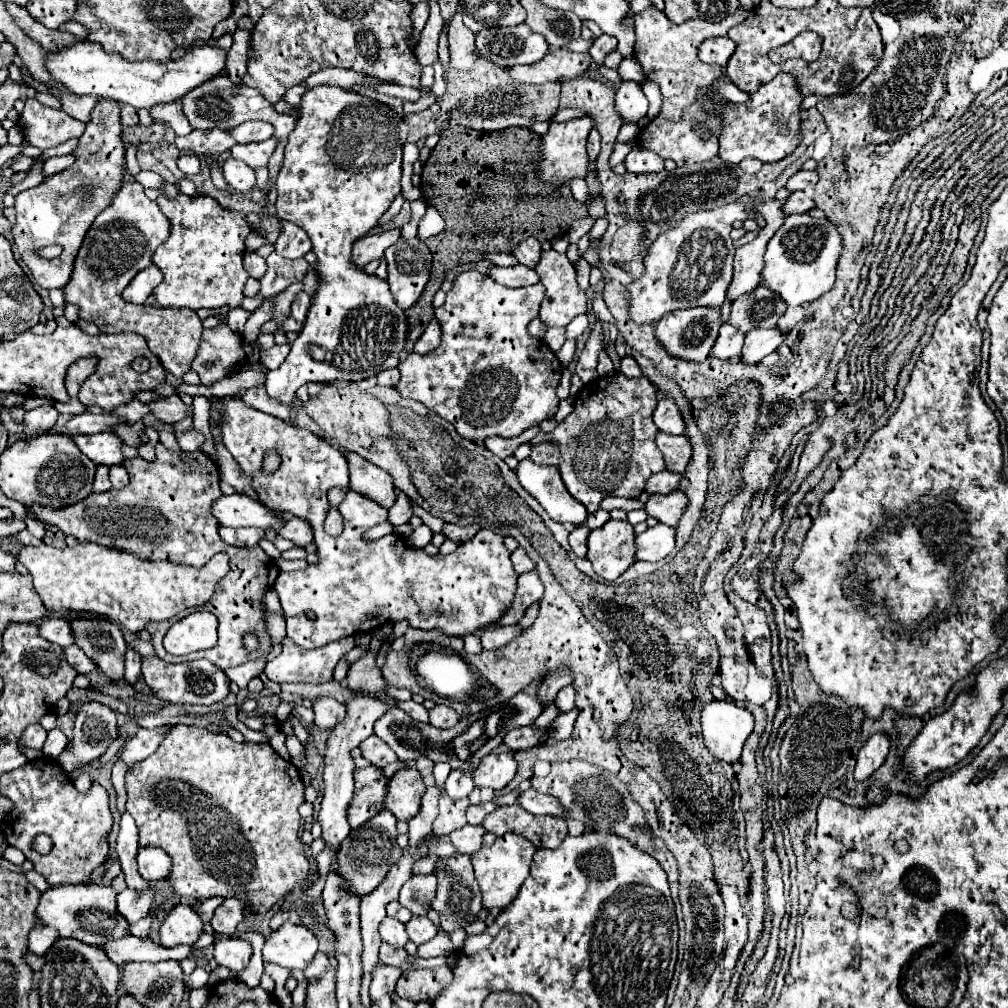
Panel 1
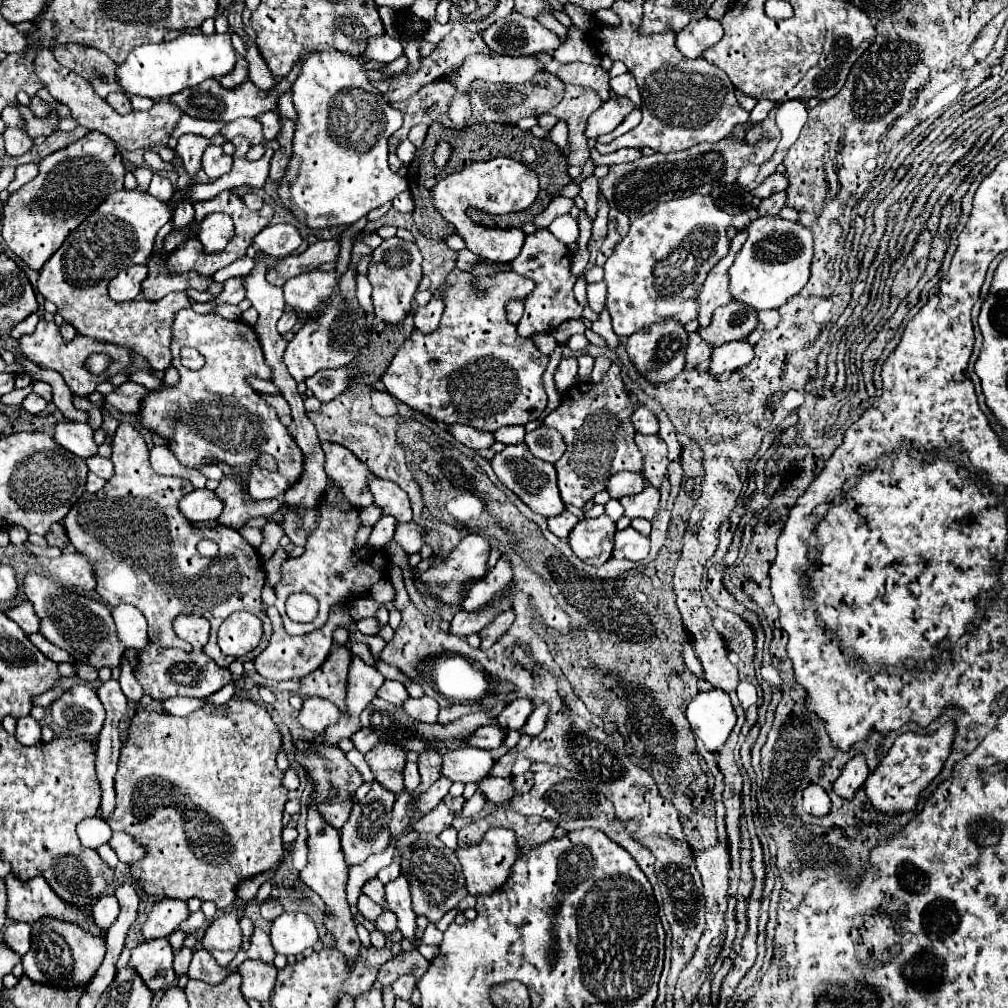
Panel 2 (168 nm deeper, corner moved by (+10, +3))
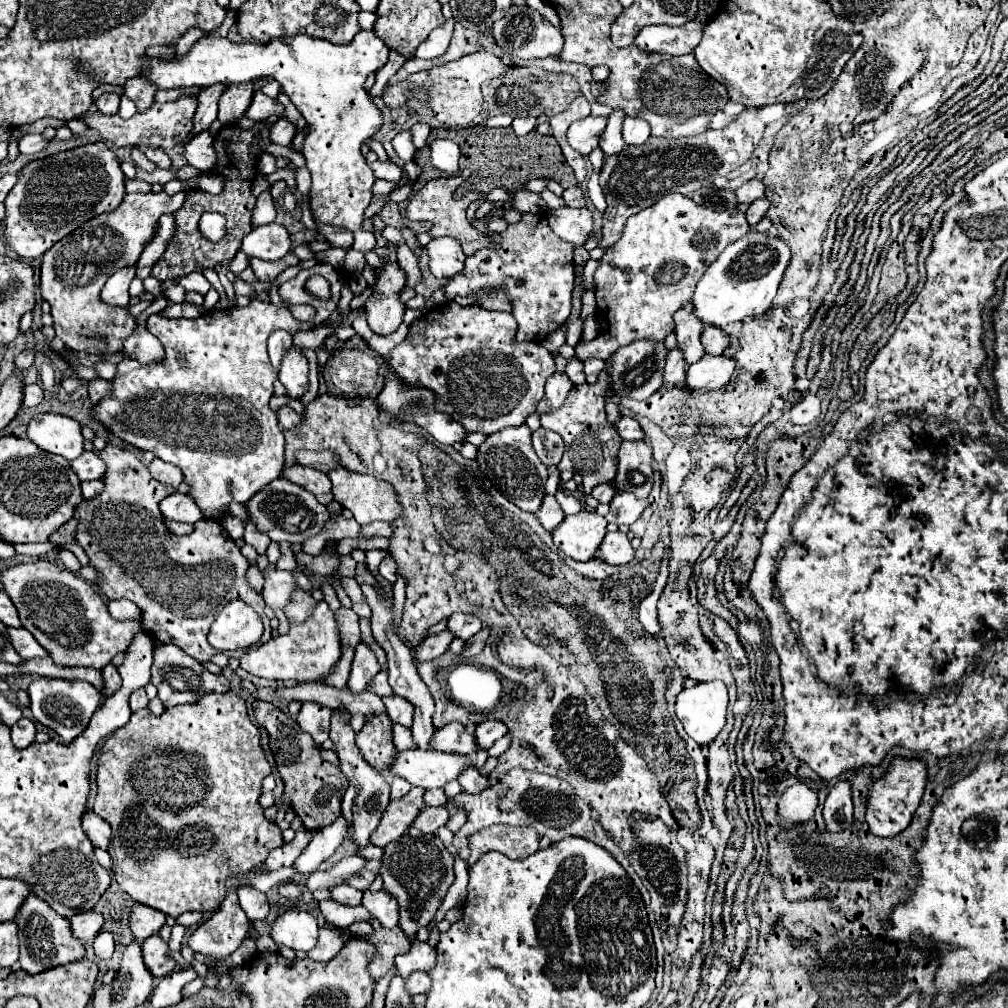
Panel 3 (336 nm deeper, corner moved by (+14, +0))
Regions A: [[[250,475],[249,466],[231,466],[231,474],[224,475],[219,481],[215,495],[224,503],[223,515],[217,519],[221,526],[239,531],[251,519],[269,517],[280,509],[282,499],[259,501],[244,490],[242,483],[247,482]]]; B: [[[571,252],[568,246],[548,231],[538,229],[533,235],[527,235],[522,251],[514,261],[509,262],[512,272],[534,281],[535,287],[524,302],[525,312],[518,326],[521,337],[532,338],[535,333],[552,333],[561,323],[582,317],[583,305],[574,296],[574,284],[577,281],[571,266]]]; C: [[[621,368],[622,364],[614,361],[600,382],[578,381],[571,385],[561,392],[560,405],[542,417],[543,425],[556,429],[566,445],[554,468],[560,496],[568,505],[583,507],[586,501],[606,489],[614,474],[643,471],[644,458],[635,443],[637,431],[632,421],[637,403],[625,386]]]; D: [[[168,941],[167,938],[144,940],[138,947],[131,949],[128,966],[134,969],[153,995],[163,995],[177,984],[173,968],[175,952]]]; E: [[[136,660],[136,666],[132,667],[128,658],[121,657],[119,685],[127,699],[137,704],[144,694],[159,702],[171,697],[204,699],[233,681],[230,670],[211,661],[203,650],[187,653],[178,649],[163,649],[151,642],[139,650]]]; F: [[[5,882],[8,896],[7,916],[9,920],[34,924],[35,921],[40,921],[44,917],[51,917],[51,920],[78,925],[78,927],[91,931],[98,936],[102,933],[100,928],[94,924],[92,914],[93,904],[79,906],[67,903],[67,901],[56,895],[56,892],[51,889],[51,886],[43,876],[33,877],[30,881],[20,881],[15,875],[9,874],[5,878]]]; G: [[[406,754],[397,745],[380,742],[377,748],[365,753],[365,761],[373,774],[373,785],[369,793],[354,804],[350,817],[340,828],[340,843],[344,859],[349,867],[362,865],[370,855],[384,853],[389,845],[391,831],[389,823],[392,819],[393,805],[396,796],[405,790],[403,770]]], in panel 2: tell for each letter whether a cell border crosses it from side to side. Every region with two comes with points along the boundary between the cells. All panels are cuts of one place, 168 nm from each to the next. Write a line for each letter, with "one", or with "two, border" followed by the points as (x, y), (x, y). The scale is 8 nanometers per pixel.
A: one
B: one
C: one
D: one
E: two, border (133, 667), (133, 676), (145, 693)
F: one
G: two, border (373, 780), (385, 788), (396, 795)

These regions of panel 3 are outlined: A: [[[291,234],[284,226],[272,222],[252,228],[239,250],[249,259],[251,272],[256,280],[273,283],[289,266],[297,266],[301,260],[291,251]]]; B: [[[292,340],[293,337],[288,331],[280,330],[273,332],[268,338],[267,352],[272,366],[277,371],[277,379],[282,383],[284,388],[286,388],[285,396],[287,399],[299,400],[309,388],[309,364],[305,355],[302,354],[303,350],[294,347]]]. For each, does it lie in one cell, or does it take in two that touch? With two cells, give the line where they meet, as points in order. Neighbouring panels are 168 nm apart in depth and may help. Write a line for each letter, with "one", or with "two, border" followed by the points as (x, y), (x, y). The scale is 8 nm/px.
A: two, border (291, 251), (287, 251), (281, 257), (274, 260), (259, 259), (257, 257), (249, 259)
B: two, border (292, 344), (282, 356), (278, 371)

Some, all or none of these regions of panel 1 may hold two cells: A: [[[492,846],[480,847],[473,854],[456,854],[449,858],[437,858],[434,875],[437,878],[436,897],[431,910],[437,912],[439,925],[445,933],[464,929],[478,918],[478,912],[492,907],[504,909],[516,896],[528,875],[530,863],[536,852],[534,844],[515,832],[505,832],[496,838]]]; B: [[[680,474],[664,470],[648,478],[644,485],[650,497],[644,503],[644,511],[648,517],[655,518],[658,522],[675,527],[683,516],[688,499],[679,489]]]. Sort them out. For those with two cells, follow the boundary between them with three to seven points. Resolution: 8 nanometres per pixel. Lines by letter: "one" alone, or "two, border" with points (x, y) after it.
A: two, border (470, 855), (470, 863), (481, 894), (481, 904), (483, 906)
B: two, border (679, 489), (667, 493), (650, 494)

